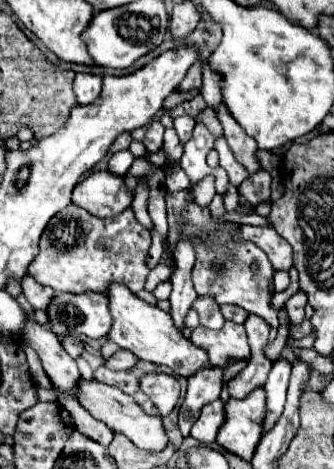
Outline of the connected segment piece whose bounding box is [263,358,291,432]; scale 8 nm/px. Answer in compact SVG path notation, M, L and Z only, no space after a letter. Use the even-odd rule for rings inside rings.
M279 358L273 362L273 368L265 384L265 392L267 392L267 418L263 424L265 432L281 416L281 410L285 404L285 392L289 384L289 374L291 374L291 362L287 358Z

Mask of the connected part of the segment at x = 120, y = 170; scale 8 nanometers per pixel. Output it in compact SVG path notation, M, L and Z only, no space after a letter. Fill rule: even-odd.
M121 150L121 152L117 152L117 154L111 156L111 160L109 160L109 170L111 170L113 174L117 174L117 176L125 176L125 174L129 172L133 160L135 160L135 156L133 156L129 150Z

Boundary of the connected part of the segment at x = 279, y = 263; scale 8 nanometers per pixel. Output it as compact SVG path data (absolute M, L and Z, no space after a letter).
M239 226L237 228L237 240L253 242L259 246L271 260L275 270L289 270L293 266L291 258L291 246L273 230L273 228L261 228L261 226Z

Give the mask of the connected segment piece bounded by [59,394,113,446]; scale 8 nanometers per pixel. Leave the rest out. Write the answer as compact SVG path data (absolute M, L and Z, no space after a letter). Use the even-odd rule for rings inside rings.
M59 394L59 400L63 404L65 410L69 410L69 414L73 416L73 422L75 422L75 428L79 432L83 432L85 436L89 436L91 440L99 442L101 446L109 446L109 442L113 440L113 430L103 424L101 420L93 418L73 396L67 396L67 394Z

